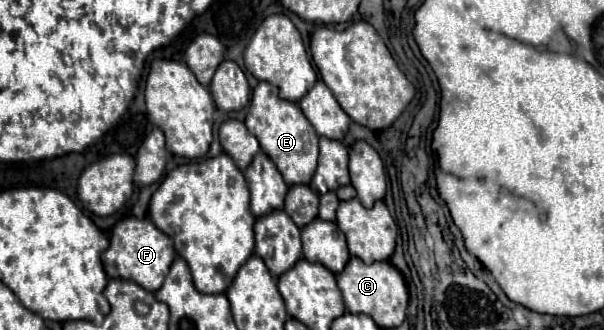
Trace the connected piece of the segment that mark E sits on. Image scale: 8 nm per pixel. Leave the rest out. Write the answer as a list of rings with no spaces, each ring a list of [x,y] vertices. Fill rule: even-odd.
[[[261,81],[253,91],[245,125],[251,133],[255,133],[257,141],[261,143],[261,151],[267,153],[271,161],[275,161],[287,185],[309,185],[315,173],[319,137],[297,103],[283,101],[271,83]]]

